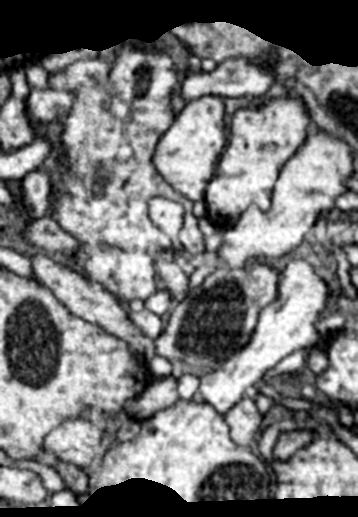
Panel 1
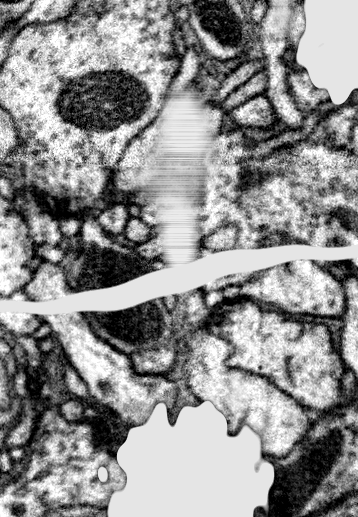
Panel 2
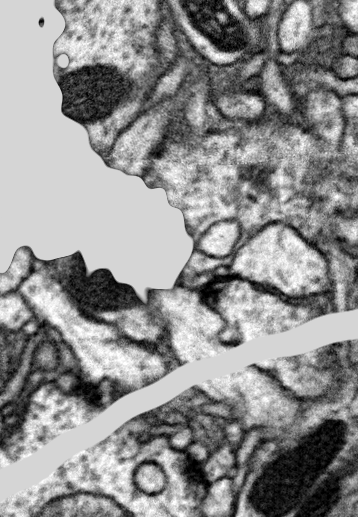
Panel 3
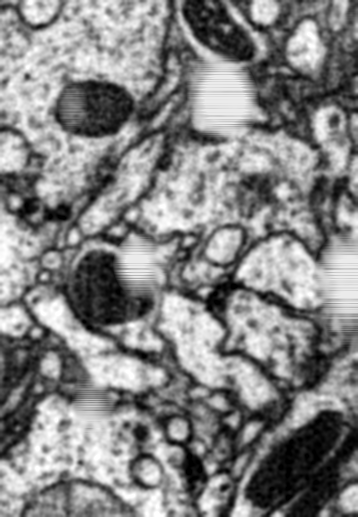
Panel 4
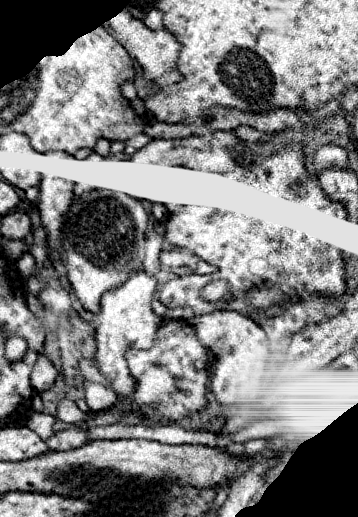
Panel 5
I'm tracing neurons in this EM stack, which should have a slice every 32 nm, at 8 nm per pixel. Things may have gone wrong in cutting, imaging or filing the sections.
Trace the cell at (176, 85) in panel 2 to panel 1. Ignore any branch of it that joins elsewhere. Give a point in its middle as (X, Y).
(8, 256)

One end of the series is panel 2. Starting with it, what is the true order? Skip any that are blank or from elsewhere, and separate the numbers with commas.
2, 1, 3, 4, 5

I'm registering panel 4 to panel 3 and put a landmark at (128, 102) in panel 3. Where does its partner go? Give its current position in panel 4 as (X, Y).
(137, 121)

